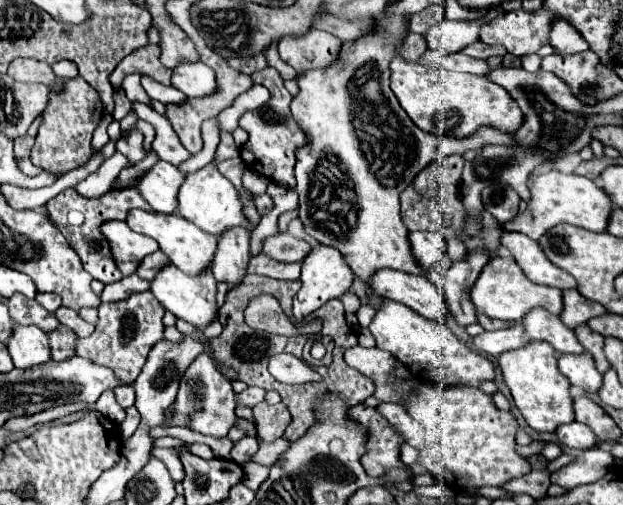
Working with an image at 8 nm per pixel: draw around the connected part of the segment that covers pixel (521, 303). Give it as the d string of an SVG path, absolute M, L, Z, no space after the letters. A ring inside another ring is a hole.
M493 257L481 271L475 287L471 289L471 301L477 309L481 309L485 315L495 317L495 319L505 319L505 321L515 321L519 323L527 311L535 307L543 307L551 311L553 315L561 315L563 311L563 291L547 285L537 285L531 283L521 267L515 263L513 257Z

